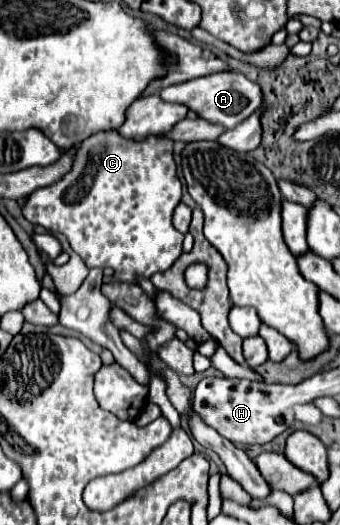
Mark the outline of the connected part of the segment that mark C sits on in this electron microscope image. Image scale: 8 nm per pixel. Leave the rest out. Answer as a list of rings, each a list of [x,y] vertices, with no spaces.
[[[114,129],[112,131],[106,131],[106,133],[96,133],[94,137],[88,137],[84,143],[78,145],[78,153],[76,153],[76,163],[74,163],[74,169],[70,173],[66,173],[66,177],[62,177],[62,181],[58,181],[56,185],[50,185],[50,187],[40,187],[36,189],[30,197],[28,197],[28,203],[24,205],[22,213],[24,217],[30,221],[30,223],[38,223],[42,225],[48,233],[54,233],[54,235],[64,235],[68,239],[68,245],[72,247],[74,253],[78,253],[82,257],[82,261],[86,263],[88,269],[92,267],[110,267],[114,269],[114,279],[116,281],[124,281],[124,283],[132,283],[132,285],[138,285],[138,279],[150,279],[154,273],[158,271],[166,271],[182,253],[182,233],[178,233],[172,225],[172,211],[176,209],[176,205],[180,203],[182,199],[182,183],[178,179],[178,173],[176,173],[176,163],[174,163],[174,151],[172,151],[172,141],[166,139],[166,137],[148,137],[146,141],[132,141],[132,139],[124,139],[120,137]]]

